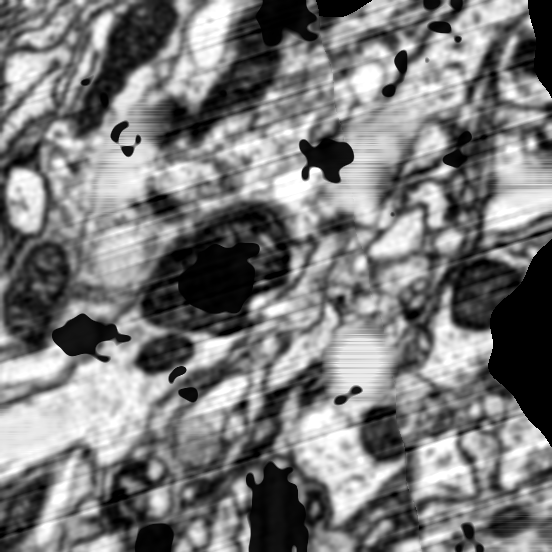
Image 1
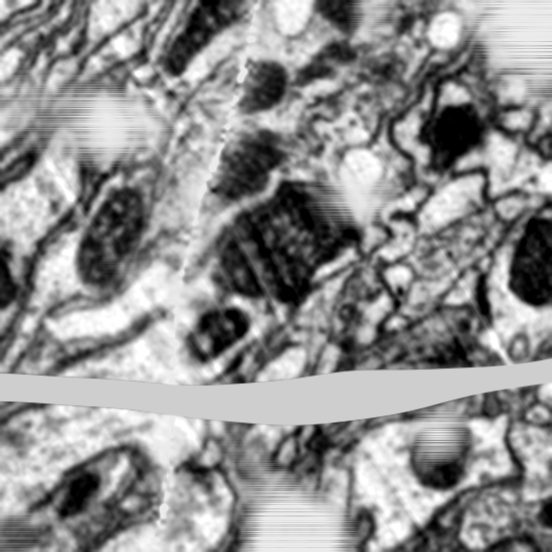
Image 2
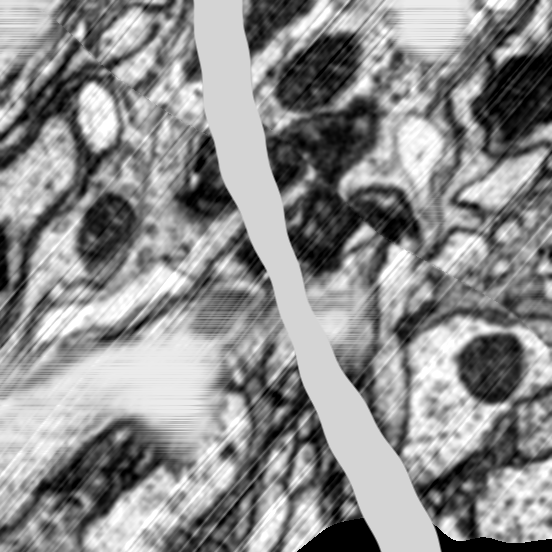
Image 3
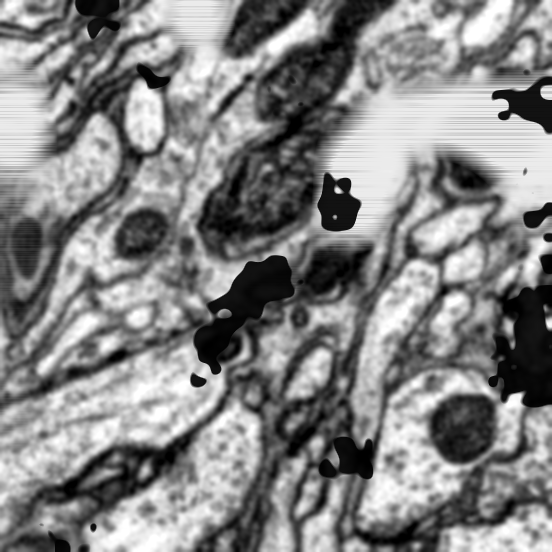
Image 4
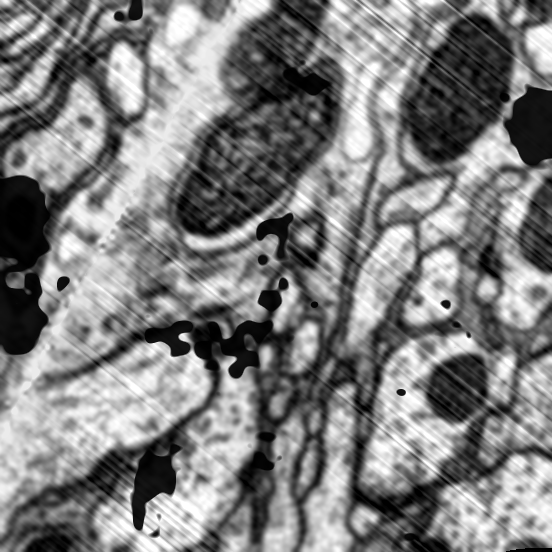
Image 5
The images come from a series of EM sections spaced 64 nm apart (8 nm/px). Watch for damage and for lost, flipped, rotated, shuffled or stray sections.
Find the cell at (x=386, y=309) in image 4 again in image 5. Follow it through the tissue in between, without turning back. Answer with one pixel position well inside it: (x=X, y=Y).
(x=379, y=277)

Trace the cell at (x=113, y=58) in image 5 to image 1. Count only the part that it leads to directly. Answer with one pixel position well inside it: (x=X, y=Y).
(x=24, y=195)

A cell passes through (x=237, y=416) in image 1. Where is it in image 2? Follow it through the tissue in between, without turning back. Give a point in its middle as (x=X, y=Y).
(x=285, y=454)

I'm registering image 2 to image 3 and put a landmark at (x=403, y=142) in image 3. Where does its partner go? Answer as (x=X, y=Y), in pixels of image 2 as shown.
(x=337, y=159)

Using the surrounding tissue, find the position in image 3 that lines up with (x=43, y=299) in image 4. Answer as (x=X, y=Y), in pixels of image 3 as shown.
(x=12, y=300)

